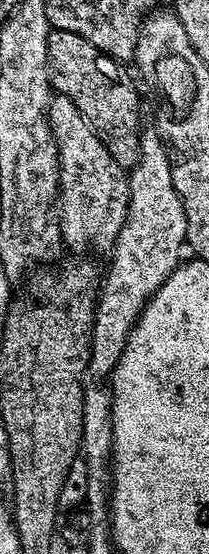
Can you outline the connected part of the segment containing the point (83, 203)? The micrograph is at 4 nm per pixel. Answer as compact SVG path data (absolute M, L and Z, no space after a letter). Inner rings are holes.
M54 95L49 102L49 125L57 140L57 150L61 154L61 186L59 189L59 211L61 213L61 239L77 252L90 248L93 252L112 253L113 244L123 230L129 213L129 172L111 158L107 146L97 136L97 131L83 118L79 106L71 98Z

